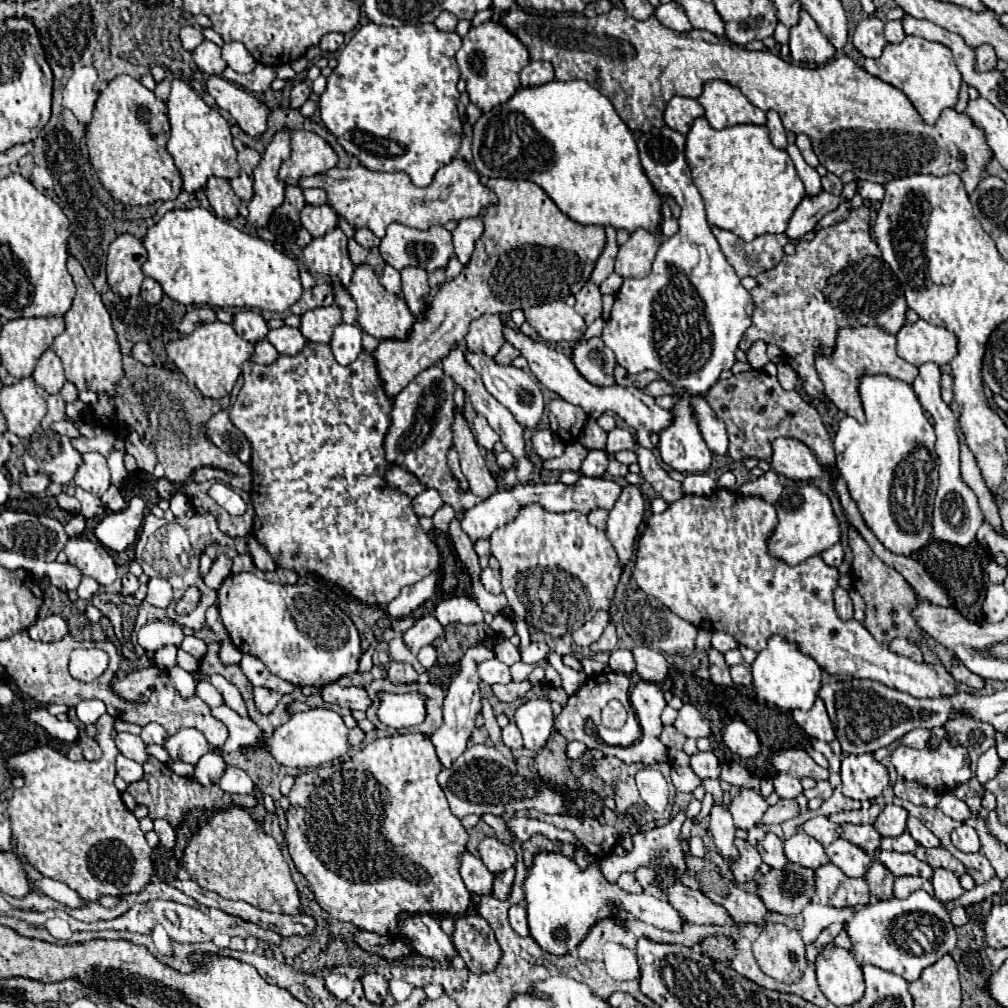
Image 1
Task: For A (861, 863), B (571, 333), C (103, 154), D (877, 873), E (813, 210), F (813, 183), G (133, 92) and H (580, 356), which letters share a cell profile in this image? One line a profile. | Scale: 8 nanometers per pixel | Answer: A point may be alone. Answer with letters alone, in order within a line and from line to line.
A
B
C G
D
E
F
H

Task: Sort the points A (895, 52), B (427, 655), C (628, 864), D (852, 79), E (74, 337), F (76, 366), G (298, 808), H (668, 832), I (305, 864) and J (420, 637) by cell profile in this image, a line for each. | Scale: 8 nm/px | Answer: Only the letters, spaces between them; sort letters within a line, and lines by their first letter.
A
B
C H
D
E F
G I
J

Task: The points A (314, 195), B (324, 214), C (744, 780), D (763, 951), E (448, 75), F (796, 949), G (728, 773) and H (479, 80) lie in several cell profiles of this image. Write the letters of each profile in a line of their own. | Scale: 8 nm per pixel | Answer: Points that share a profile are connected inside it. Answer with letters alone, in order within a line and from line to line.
A
B
C G
D F
E
H

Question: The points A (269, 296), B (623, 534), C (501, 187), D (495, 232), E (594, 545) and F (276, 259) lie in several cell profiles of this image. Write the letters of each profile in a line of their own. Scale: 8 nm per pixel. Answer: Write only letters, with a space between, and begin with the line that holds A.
A F
B
C D
E

